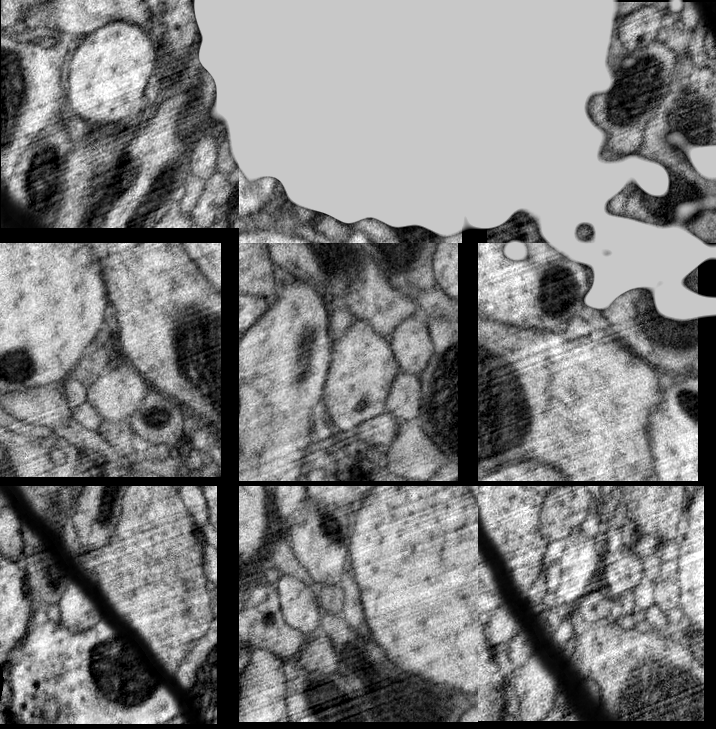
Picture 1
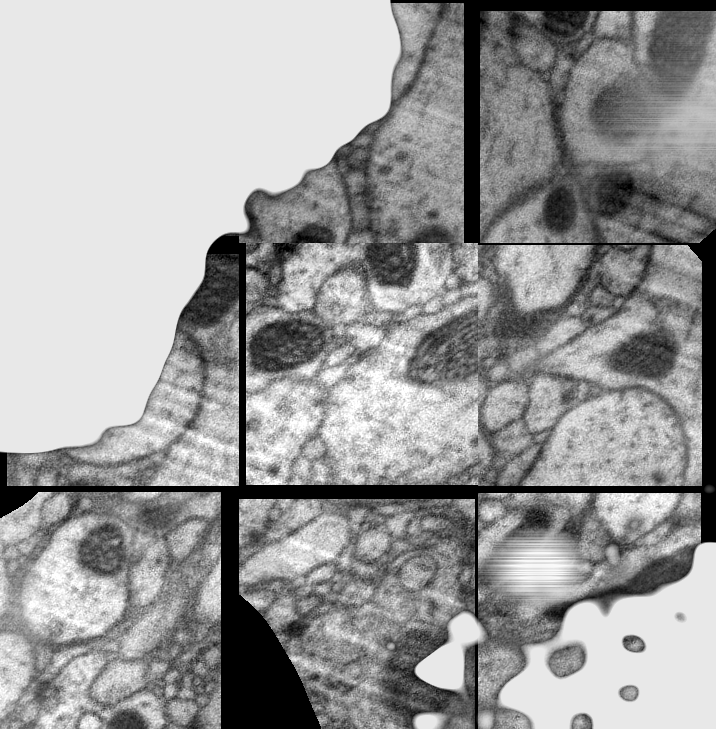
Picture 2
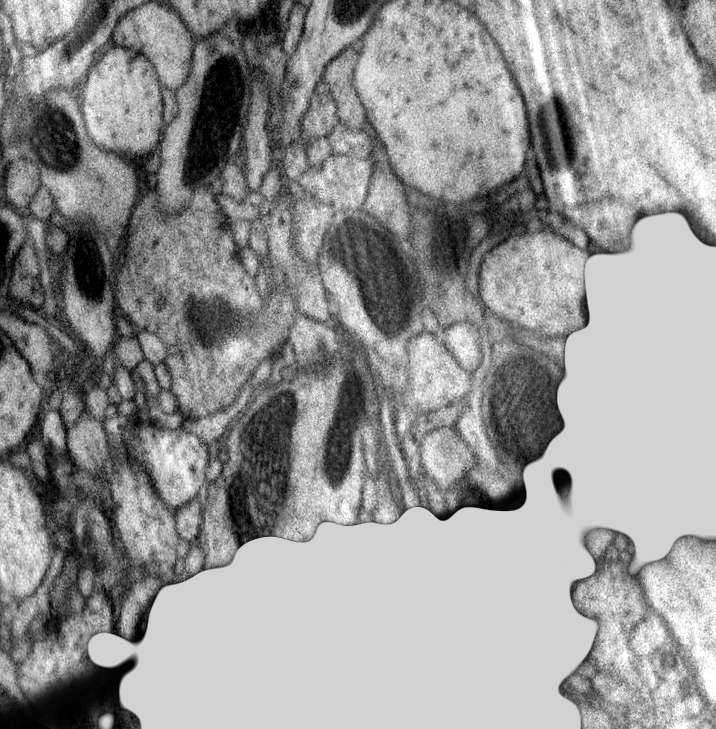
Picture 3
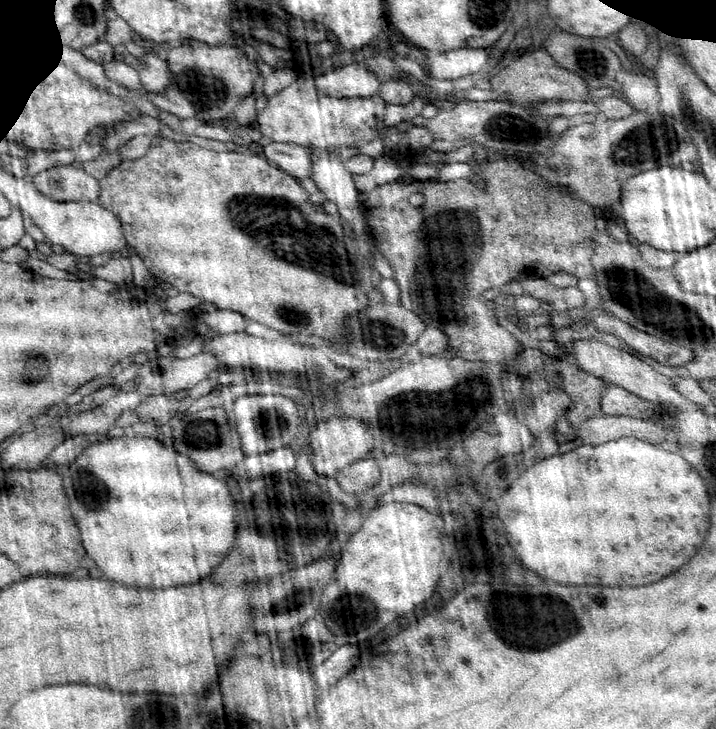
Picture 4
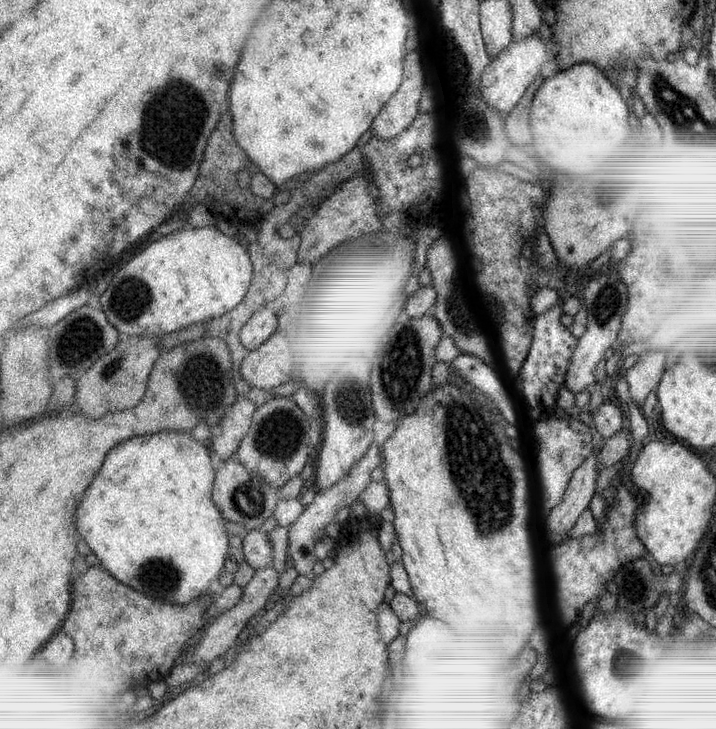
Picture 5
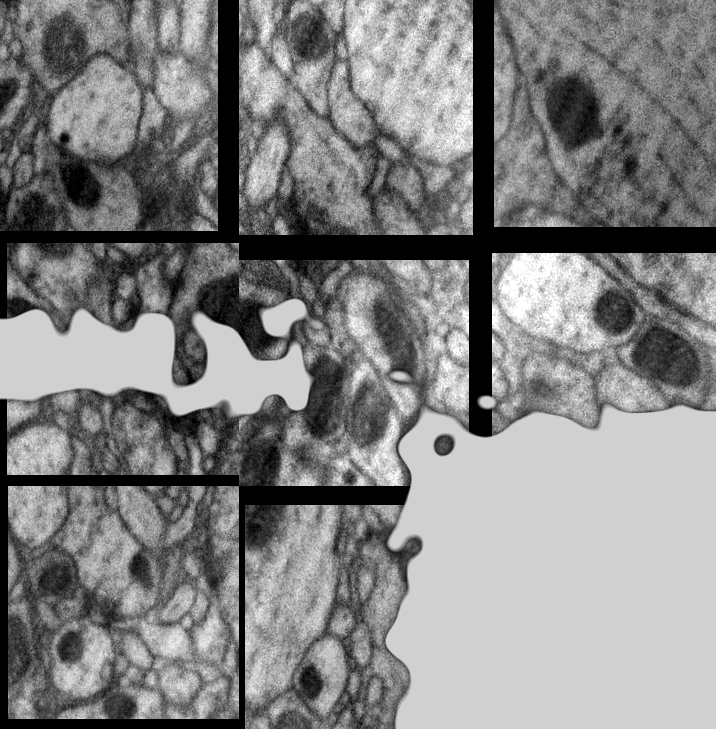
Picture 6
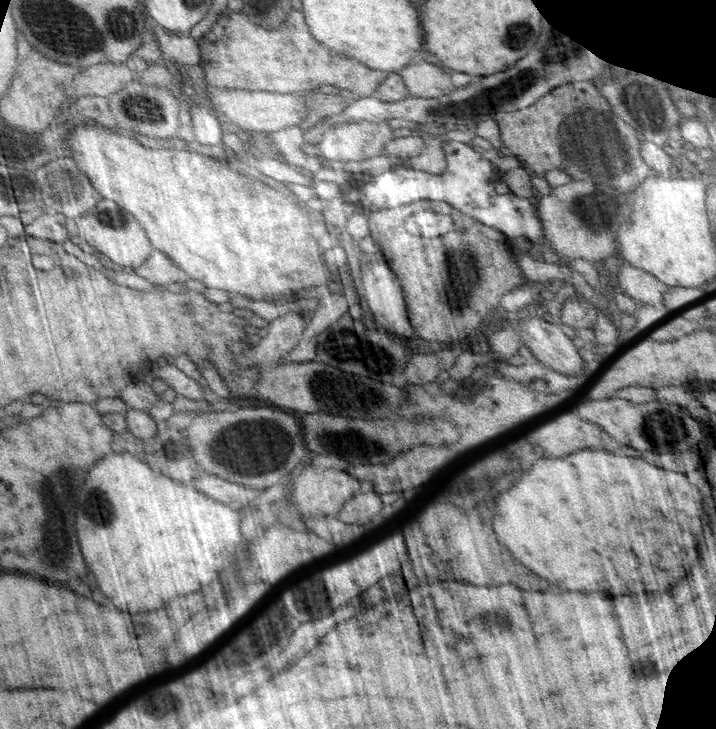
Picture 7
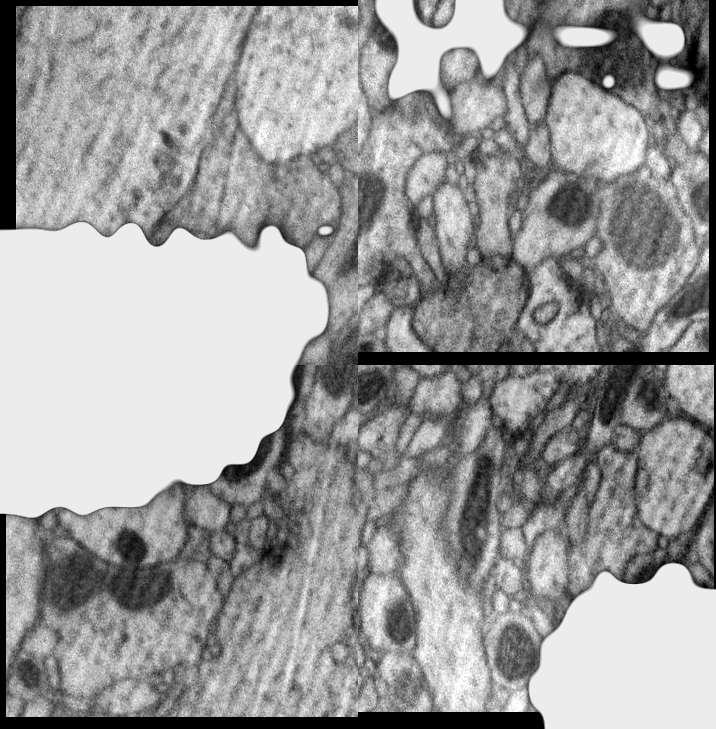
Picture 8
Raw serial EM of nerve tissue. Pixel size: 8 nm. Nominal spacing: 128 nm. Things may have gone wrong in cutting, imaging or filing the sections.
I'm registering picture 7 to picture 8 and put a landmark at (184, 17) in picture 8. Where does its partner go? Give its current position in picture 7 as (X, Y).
(612, 662)

